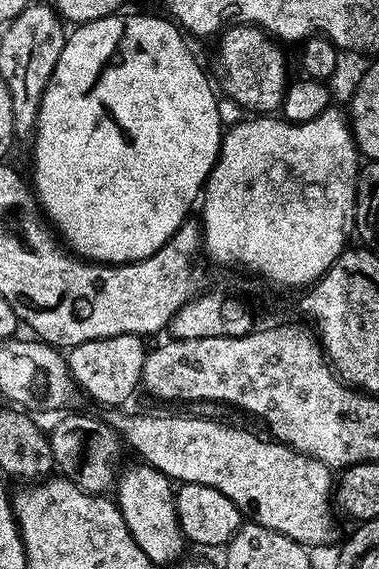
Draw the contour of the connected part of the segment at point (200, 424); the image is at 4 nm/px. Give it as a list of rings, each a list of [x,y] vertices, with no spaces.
[[[125,410],[110,411],[113,413],[107,416],[109,427],[121,437],[124,447],[128,451],[130,448],[137,455],[134,457],[159,470],[169,477],[170,481],[211,486],[219,490],[219,494],[227,494],[227,498],[231,498],[231,502],[235,502],[235,506],[241,511],[242,517],[248,518],[254,524],[267,526],[310,550],[332,542],[333,535],[337,532],[337,524],[333,521],[335,476],[329,465],[295,451],[288,444],[266,438],[264,435],[256,436],[245,428],[232,428],[229,424],[221,424],[220,419],[188,414],[152,416],[149,412],[121,411]]]

